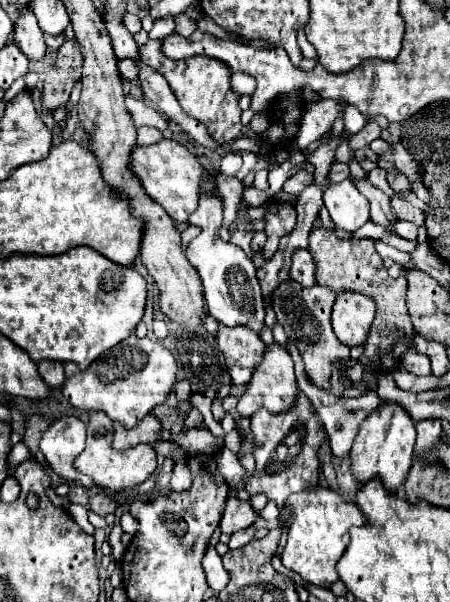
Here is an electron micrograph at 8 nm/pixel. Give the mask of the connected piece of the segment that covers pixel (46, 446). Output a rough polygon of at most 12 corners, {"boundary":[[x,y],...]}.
{"boundary":[[77,416],[55,420],[41,452],[59,478],[93,480],[73,468],[83,452],[85,424]]}

